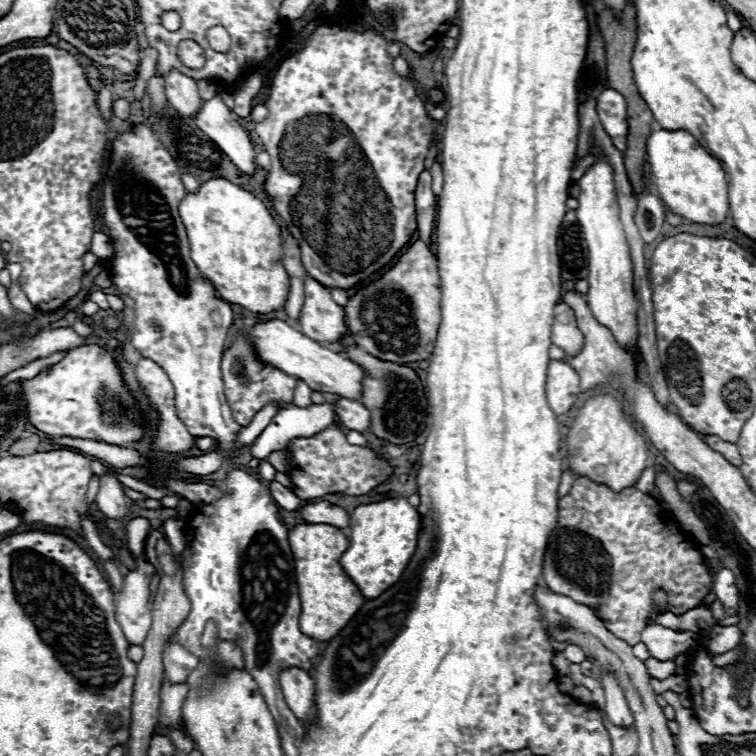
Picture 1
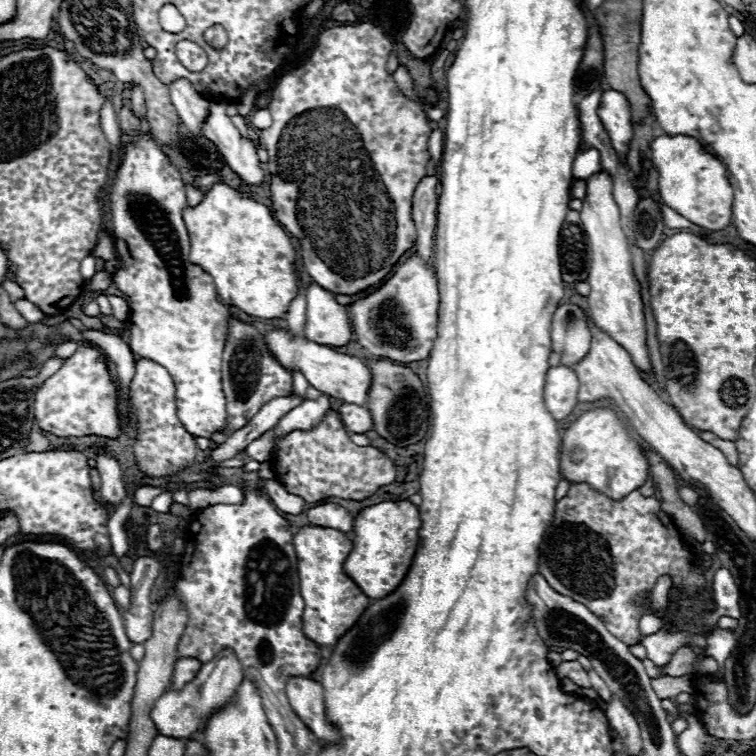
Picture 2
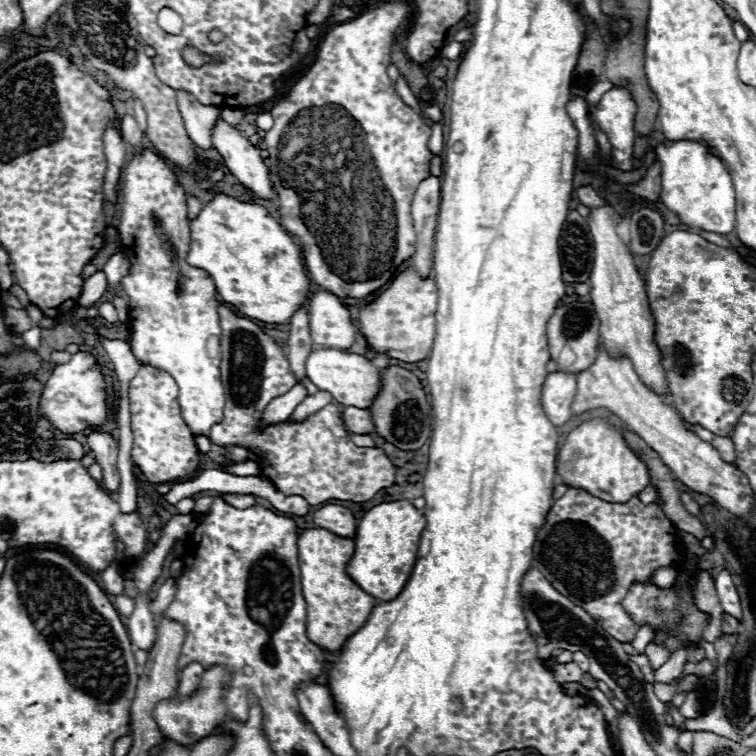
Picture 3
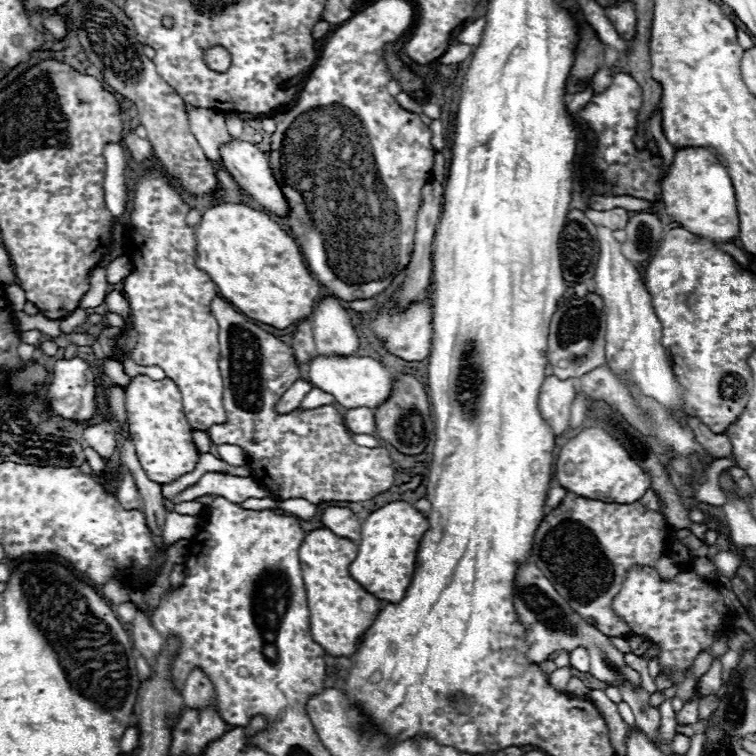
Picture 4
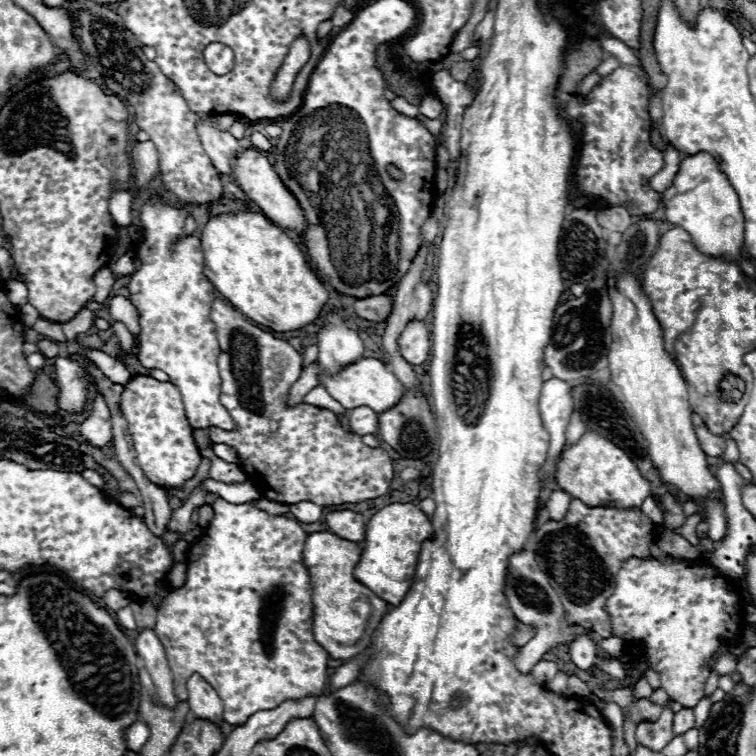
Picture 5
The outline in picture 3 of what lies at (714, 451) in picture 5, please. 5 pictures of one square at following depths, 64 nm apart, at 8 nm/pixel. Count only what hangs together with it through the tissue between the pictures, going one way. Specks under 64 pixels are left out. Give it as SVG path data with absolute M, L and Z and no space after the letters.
M690 426L690 430L694 430L696 434L700 434L702 440L710 442L714 448L718 448L720 456L728 462L728 464L734 464L736 462L736 450L734 450L734 442L730 438L722 438L722 436L716 436L708 430L702 430L700 426Z

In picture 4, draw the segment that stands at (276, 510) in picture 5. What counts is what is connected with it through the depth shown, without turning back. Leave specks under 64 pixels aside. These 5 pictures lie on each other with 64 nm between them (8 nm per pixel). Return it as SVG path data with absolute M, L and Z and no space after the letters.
M248 498L248 500L240 502L240 506L246 510L274 510L276 508L276 504L266 498Z

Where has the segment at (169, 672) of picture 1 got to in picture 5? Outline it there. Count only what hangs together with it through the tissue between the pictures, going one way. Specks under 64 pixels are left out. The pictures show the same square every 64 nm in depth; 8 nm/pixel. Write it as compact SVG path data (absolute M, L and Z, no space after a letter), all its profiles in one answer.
M192 674L188 678L188 706L198 718L208 718L214 722L222 722L222 700L216 690L200 676Z

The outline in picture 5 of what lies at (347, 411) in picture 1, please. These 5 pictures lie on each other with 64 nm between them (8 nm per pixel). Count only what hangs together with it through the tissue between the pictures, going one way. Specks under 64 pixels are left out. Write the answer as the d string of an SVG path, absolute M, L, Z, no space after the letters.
M360 406L360 408L354 408L354 410L348 412L346 424L354 434L360 434L360 436L376 434L376 430L378 430L378 414L368 406Z

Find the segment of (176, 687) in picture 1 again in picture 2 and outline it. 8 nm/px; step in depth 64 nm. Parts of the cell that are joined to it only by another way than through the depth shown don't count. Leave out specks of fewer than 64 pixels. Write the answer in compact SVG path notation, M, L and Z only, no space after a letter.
M230 648L222 650L214 660L202 664L198 676L190 684L186 684L182 690L166 690L156 700L154 710L152 710L152 720L158 732L170 738L184 738L184 740L192 738L192 734L202 728L208 714L214 708L226 704L230 694L240 684L240 678L242 678L242 664L238 662L236 654Z

